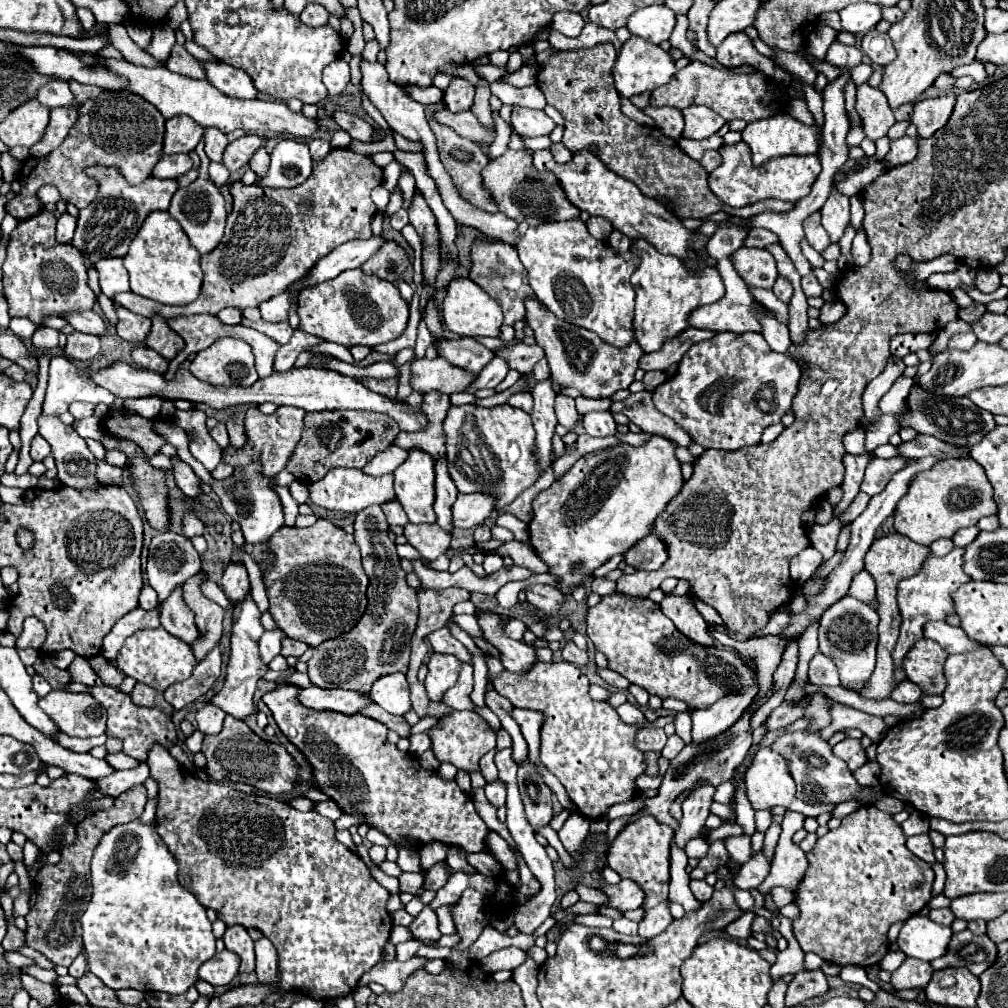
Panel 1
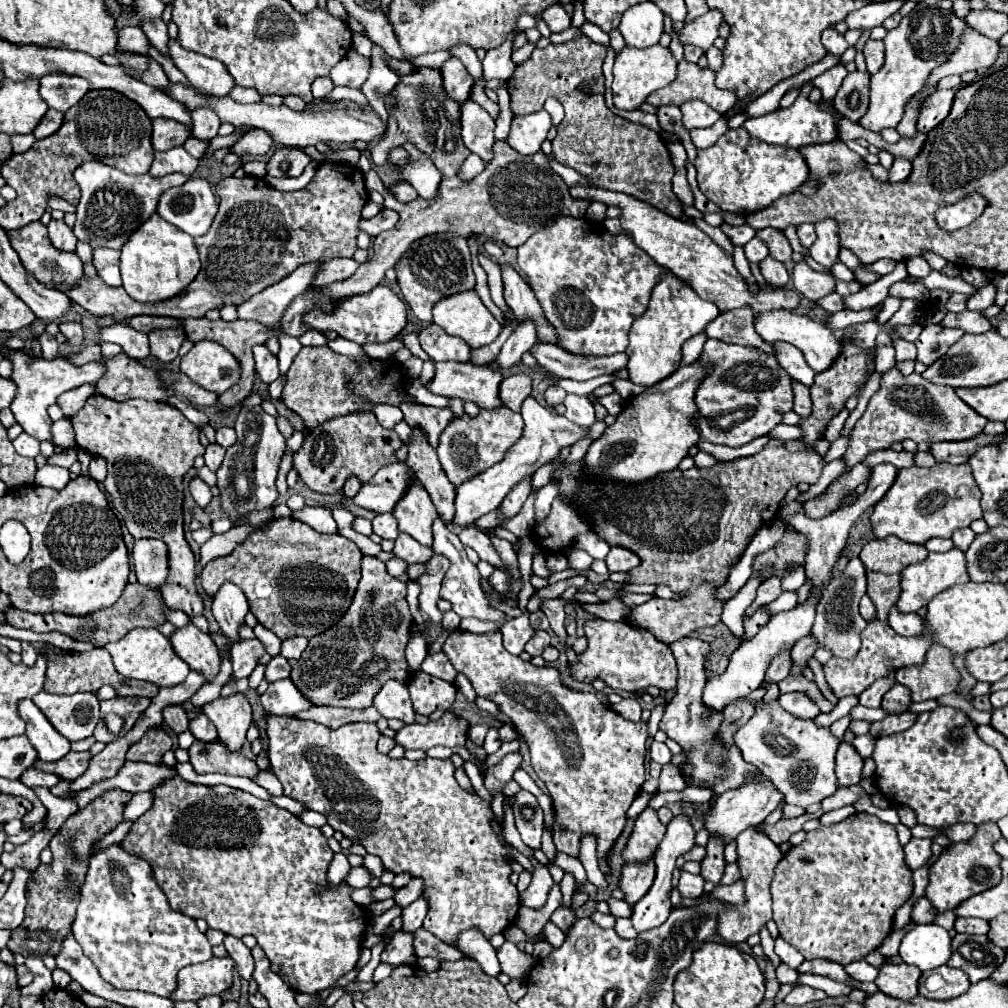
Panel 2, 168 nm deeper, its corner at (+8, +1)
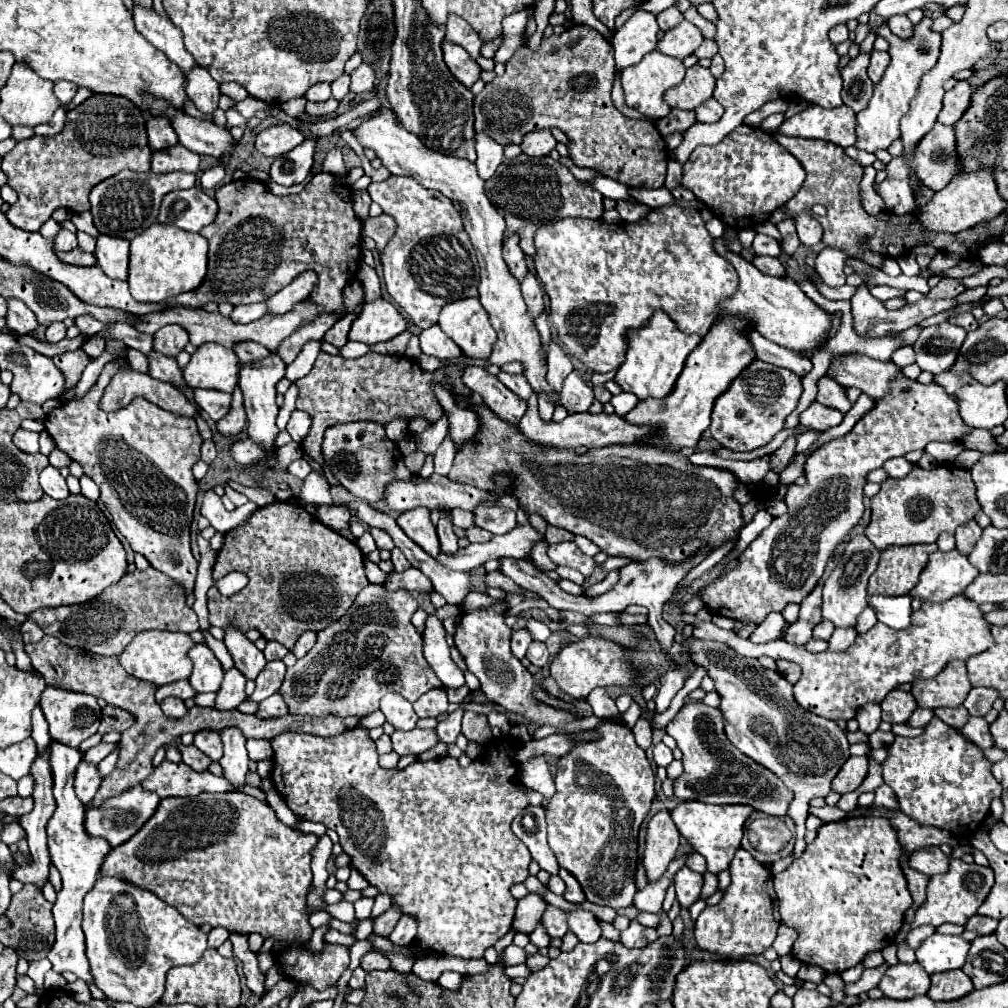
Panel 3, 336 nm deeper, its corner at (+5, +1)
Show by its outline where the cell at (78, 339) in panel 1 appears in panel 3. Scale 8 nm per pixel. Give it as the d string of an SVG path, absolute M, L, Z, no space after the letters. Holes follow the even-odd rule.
M79 316L79 318L75 318L75 326L81 330L83 336L93 336L93 334L97 334L103 328L103 324L97 322L91 316Z

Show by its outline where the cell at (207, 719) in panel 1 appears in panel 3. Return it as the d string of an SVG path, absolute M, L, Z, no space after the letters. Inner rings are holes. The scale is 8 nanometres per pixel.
M201 730L195 734L195 746L205 752L213 762L219 762L223 756L223 744L219 738L219 732L215 730Z

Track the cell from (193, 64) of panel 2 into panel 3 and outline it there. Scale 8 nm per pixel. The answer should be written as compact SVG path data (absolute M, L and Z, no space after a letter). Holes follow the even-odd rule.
M141 6L133 8L133 20L137 32L141 32L155 48L165 52L165 56L183 70L183 74L189 74L193 68L197 68L193 56L183 46L181 30L173 22L161 18L153 8L145 10Z

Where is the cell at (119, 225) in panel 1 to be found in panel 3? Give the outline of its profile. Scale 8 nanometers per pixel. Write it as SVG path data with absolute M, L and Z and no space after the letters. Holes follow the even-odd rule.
M123 170L103 182L99 186L91 188L89 202L91 202L91 214L95 228L101 234L113 236L113 238L123 238L123 240L133 240L137 234L147 230L151 224L157 222L157 212L159 204L165 194L181 188L193 188L197 182L195 174L185 174L185 172L169 172L169 174L139 174L131 170ZM129 182L129 190L127 190Z

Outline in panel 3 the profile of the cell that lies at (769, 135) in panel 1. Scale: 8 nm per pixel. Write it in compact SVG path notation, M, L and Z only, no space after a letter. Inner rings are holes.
M811 104L807 110L783 120L773 134L787 134L797 138L819 138L837 146L855 144L855 112L847 106L821 108Z

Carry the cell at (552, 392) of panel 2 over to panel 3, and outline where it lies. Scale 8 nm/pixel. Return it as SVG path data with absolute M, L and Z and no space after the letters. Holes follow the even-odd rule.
M551 340L549 356L547 356L547 384L559 392L563 388L567 374L571 372L573 372L573 364L569 356L563 352L563 348L555 340Z

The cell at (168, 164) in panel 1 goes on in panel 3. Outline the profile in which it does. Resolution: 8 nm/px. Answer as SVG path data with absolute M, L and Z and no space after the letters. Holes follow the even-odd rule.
M181 144L169 146L165 150L153 152L151 170L155 174L167 174L167 172L199 172L199 154L187 150Z

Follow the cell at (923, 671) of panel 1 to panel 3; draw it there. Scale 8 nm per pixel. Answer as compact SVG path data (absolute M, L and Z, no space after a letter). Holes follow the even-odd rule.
M947 662L947 666L929 680L915 680L911 684L911 694L921 708L939 706L959 706L971 690L965 662Z

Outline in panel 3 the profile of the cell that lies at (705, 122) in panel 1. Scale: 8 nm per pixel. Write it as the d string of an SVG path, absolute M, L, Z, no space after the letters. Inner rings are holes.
M709 98L703 104L699 104L693 112L697 122L717 122L723 116L723 106L715 98Z

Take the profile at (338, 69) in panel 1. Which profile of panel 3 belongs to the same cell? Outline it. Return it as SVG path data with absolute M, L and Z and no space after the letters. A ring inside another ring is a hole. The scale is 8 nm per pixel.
M321 82L321 84L311 86L307 90L305 98L311 100L311 102L325 102L325 100L329 100L331 98L331 84L329 82Z

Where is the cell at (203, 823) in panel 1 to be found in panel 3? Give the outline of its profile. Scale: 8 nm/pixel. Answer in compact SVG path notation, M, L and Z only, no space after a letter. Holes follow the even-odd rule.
M243 792L199 794L195 798L165 798L135 836L107 854L101 866L101 874L119 874L135 886L151 890L163 902L175 906L183 918L197 926L221 926L239 934L257 932L265 940L273 938L275 944L281 942L283 948L273 952L273 958L283 976L295 980L301 986L325 990L335 986L341 974L349 968L349 948L325 942L321 952L309 950L313 926L309 924L307 892L313 878L311 852L317 842L319 836L285 826L269 804L259 802L257 798Z

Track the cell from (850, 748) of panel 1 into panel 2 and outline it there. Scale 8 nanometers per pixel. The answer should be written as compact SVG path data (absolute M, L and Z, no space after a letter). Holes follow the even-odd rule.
M842 742L836 754L836 778L838 786L854 786L862 780L864 758L854 750L852 744Z

